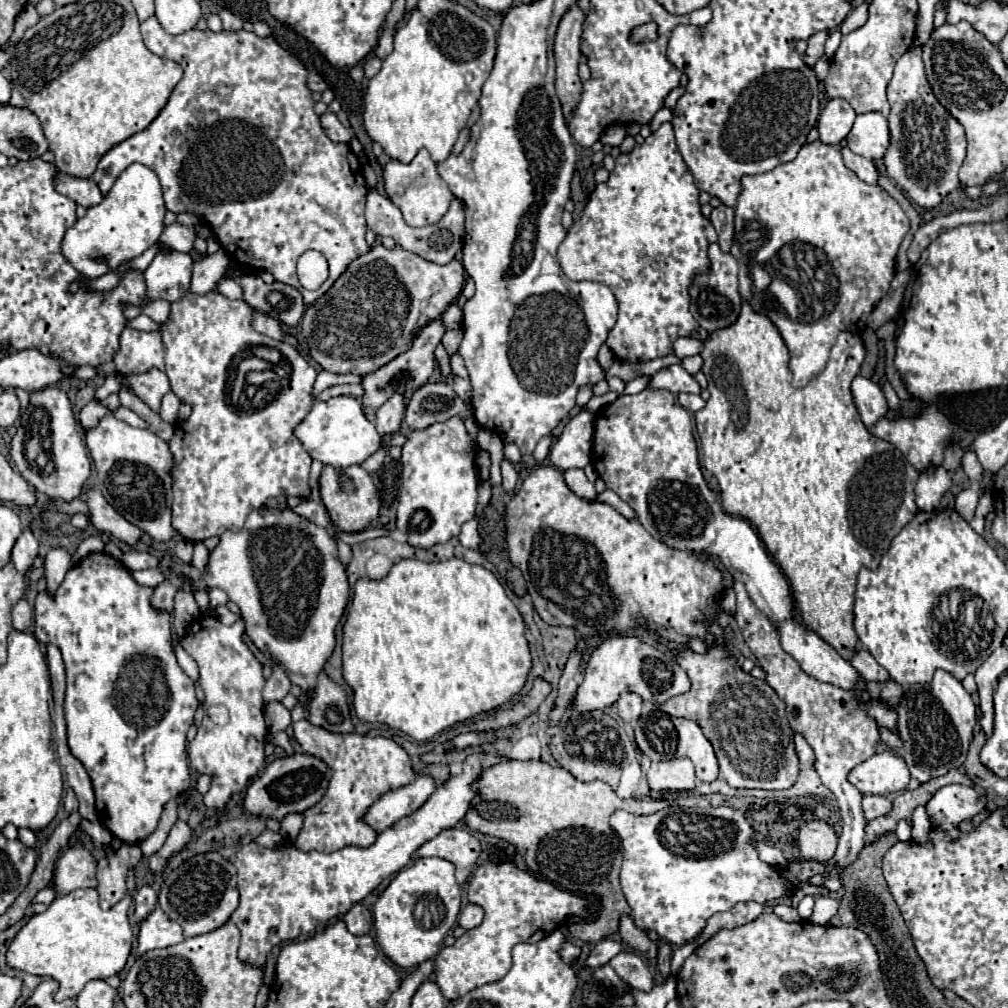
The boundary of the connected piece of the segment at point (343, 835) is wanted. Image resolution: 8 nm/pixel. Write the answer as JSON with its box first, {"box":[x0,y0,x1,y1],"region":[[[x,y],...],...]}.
{"box":[264,701,416,853],"region":[[[278,701],[264,703],[264,721],[270,733],[276,733],[278,729],[284,731],[292,725],[294,737],[302,745],[302,751],[322,757],[322,761],[326,761],[332,771],[326,795],[318,805],[306,811],[304,829],[292,845],[302,851],[320,853],[334,853],[348,845],[370,847],[376,841],[376,831],[370,829],[362,821],[362,817],[382,793],[408,785],[416,777],[410,765],[410,755],[400,745],[384,737],[366,737],[360,733],[330,733],[322,727],[312,725],[308,719],[292,723],[290,711]]]}

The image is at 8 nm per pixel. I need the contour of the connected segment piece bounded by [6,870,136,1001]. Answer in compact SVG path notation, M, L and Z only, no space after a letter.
M133 870L127 875L127 888L126 897L108 911L98 907L96 889L76 889L64 897L56 897L44 913L30 917L12 939L6 953L8 967L56 979L60 983L58 1001L76 997L92 979L108 979L110 975L120 973L132 945L128 907L132 905L132 891L136 889Z

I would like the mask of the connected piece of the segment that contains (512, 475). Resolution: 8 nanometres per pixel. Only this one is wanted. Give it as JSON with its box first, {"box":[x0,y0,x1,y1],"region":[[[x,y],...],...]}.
{"box":[502,461,518,493],"region":[[[502,461],[502,487],[506,493],[514,491],[516,489],[516,483],[518,483],[518,473],[514,471],[512,463],[510,461]]]}

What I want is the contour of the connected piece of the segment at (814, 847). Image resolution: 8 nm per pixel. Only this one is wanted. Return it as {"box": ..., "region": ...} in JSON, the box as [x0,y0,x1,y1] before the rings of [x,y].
{"box":[798,821,838,863],"region":[[[806,821],[798,831],[798,849],[804,859],[814,859],[820,863],[830,861],[838,845],[836,831],[826,821]]]}

